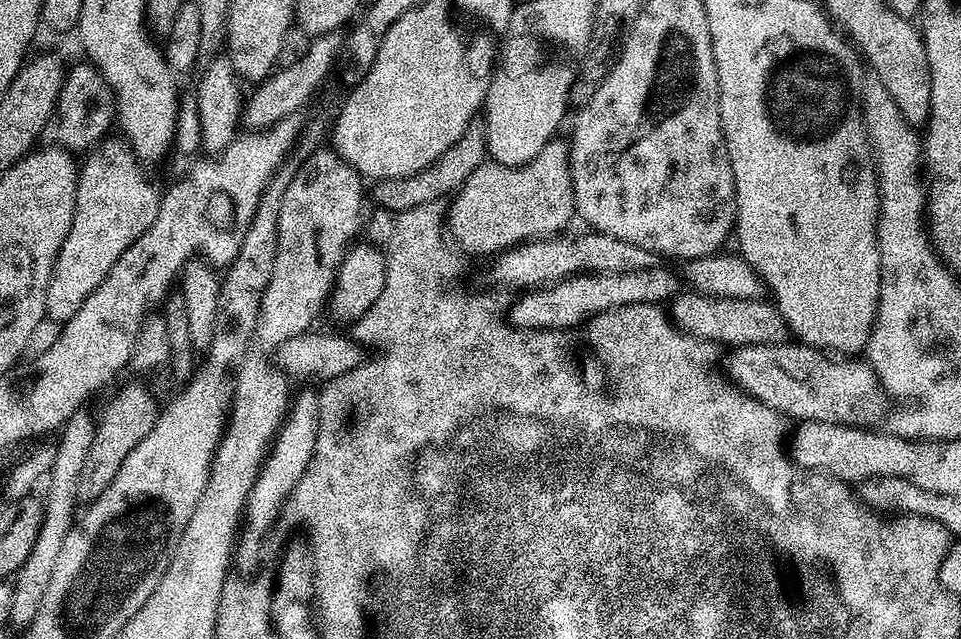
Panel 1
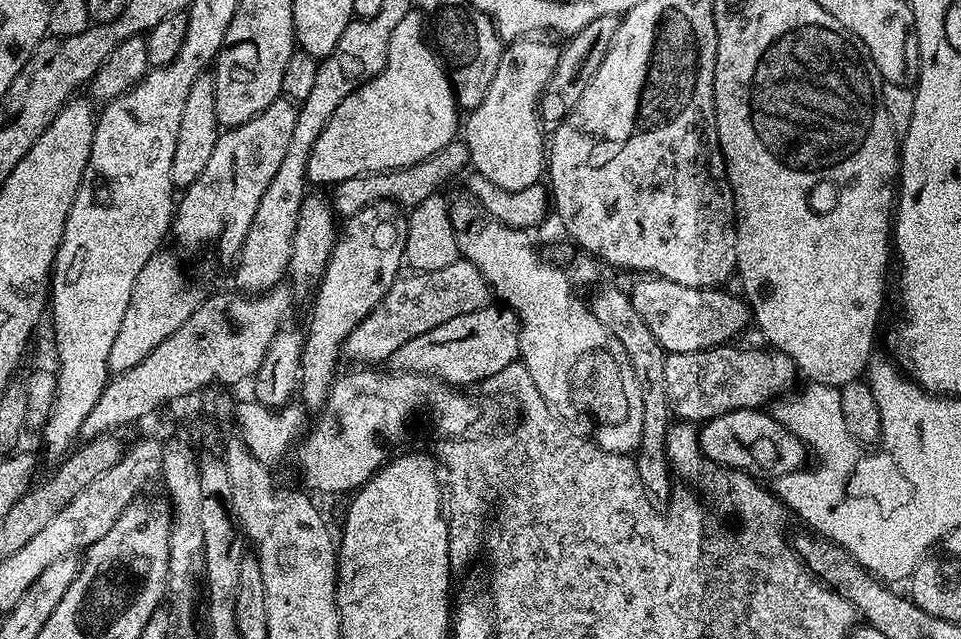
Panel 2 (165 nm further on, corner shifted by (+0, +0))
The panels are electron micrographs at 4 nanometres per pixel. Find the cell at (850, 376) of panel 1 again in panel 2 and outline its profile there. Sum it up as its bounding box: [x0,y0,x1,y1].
[664,346,798,422]

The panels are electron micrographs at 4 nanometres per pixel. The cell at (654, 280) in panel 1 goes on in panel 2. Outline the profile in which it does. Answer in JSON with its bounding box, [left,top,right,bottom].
[386,306,520,386]

